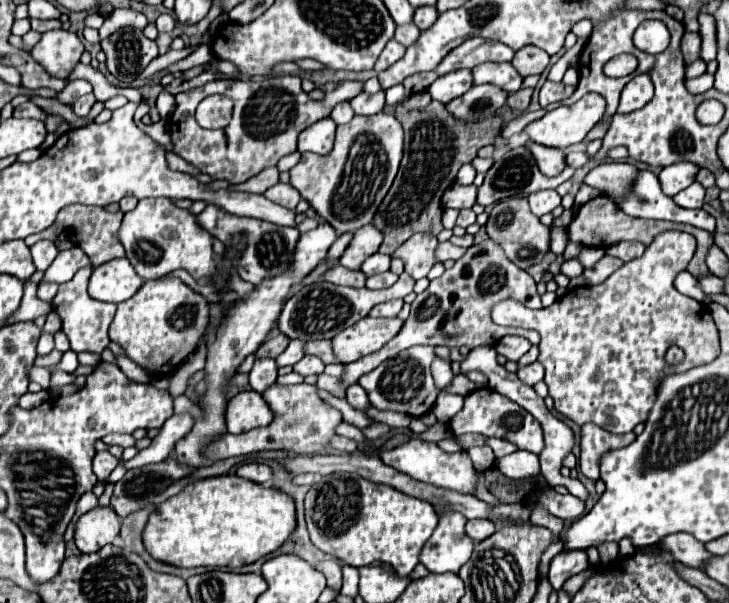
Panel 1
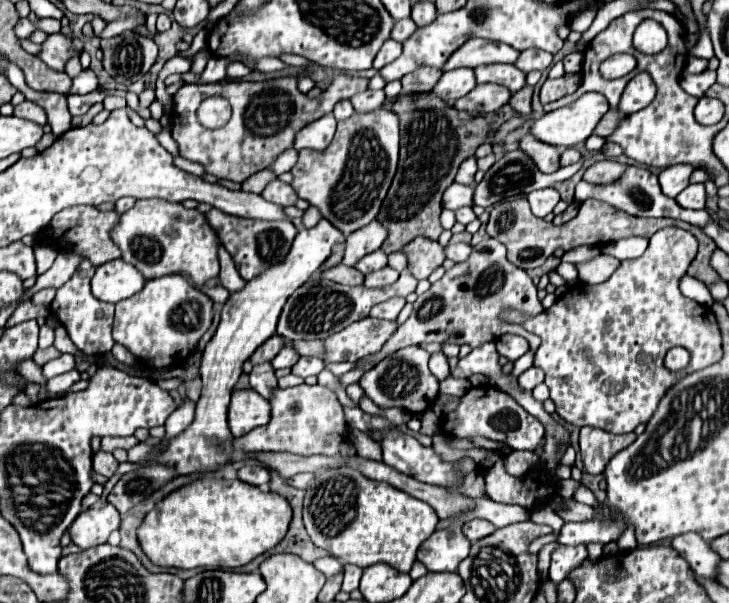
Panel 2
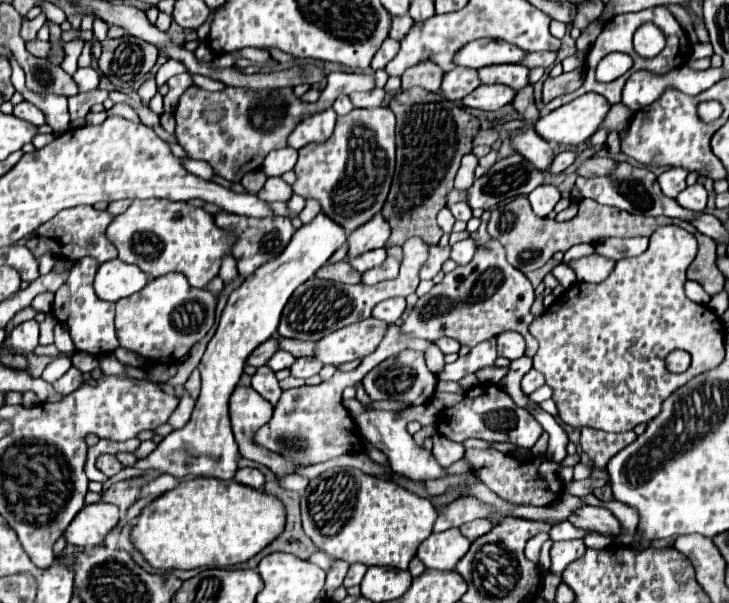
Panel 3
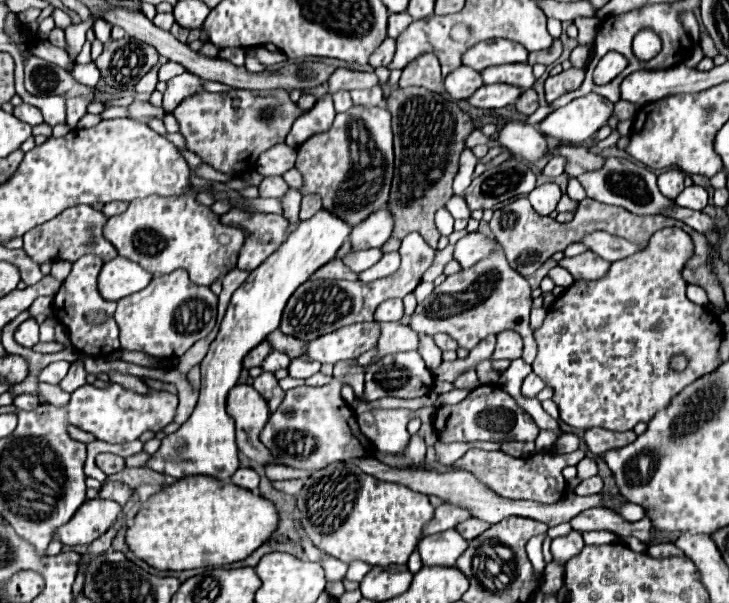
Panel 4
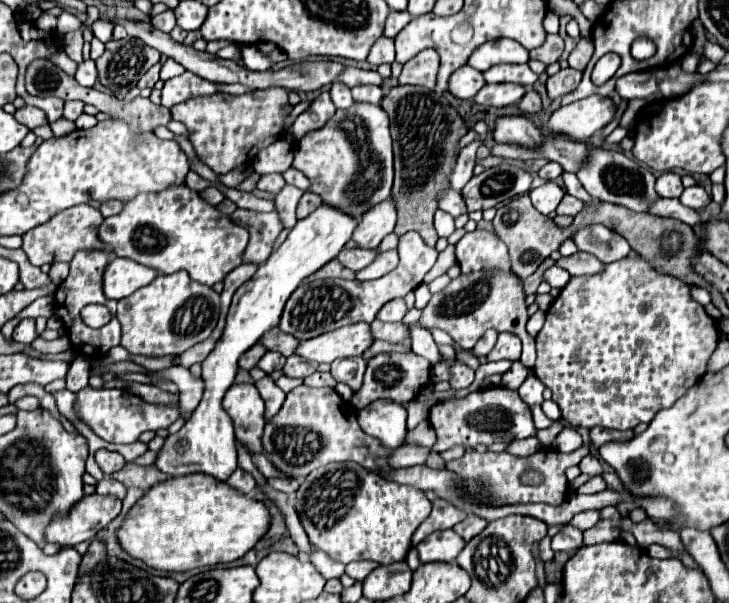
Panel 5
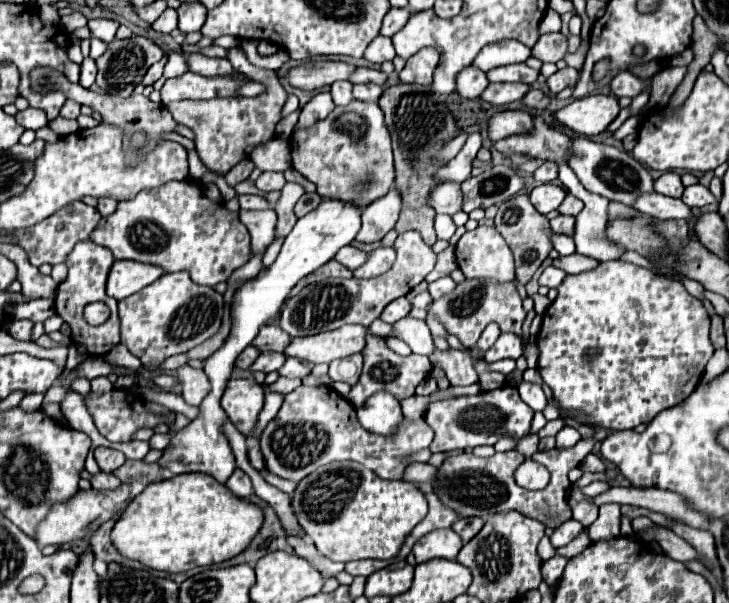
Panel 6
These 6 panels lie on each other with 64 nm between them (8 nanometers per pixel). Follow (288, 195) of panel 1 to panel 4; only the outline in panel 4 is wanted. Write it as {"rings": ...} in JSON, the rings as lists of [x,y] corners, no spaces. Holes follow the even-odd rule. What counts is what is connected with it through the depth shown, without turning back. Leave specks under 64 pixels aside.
{"rings":[[[268,176],[258,186],[260,198],[282,198],[288,192],[288,184],[282,180],[282,176]]]}

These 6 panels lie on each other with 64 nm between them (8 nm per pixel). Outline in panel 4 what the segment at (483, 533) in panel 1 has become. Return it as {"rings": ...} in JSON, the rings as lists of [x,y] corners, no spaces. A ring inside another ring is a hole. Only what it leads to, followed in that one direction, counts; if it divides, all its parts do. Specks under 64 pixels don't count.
{"rings":[[[466,520],[464,524],[460,524],[456,530],[466,538],[466,540],[474,540],[476,536],[480,536],[482,532],[486,532],[490,528],[490,524],[484,524],[484,520]]]}

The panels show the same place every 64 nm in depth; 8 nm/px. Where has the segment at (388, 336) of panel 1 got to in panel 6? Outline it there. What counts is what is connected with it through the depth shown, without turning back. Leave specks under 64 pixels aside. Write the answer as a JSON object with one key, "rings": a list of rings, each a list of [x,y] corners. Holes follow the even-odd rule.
{"rings":[[[352,324],[316,336],[292,338],[290,346],[286,348],[286,356],[294,356],[314,364],[330,364],[332,360],[362,352],[366,346],[366,334],[366,326]]]}

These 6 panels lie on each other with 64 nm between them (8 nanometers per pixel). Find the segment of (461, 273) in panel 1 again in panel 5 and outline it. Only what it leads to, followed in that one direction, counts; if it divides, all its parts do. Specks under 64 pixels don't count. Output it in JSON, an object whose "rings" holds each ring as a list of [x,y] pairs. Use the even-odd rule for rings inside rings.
{"rings":[[[480,270],[480,272],[470,272],[470,276],[460,274],[442,290],[442,294],[444,296],[432,296],[426,308],[422,308],[422,316],[418,320],[422,328],[446,330],[464,350],[472,350],[488,328],[494,328],[498,332],[512,332],[520,336],[524,344],[524,366],[528,368],[534,366],[536,344],[534,338],[526,332],[526,322],[528,322],[526,292],[524,292],[524,282],[516,274],[502,270]]]}

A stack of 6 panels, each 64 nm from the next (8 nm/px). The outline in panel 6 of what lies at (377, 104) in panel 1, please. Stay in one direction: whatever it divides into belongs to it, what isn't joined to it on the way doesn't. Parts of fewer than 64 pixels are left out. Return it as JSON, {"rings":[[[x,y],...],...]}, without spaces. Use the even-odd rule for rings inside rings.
{"rings":[[[354,84],[354,100],[362,102],[378,102],[384,88],[376,88],[376,84]]]}

